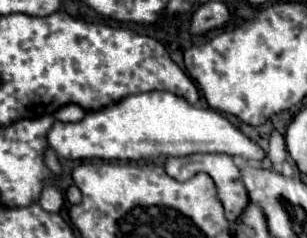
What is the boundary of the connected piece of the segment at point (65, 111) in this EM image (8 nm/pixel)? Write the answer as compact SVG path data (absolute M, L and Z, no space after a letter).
M66 104L58 112L54 112L54 118L60 122L78 122L84 118L84 110L78 104Z

